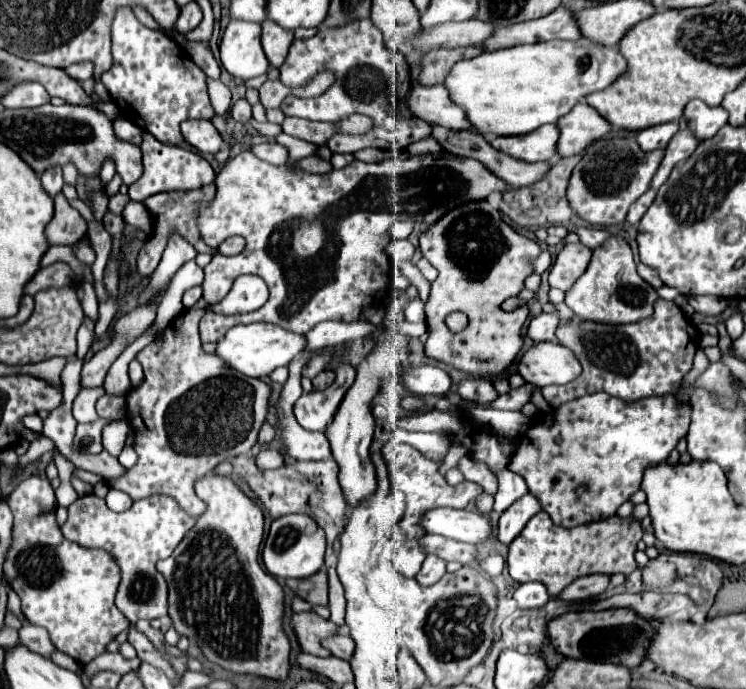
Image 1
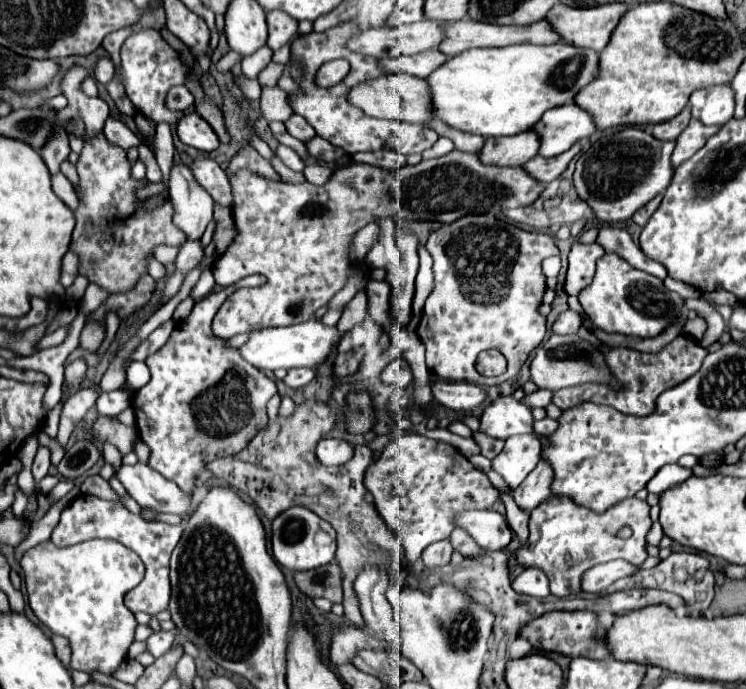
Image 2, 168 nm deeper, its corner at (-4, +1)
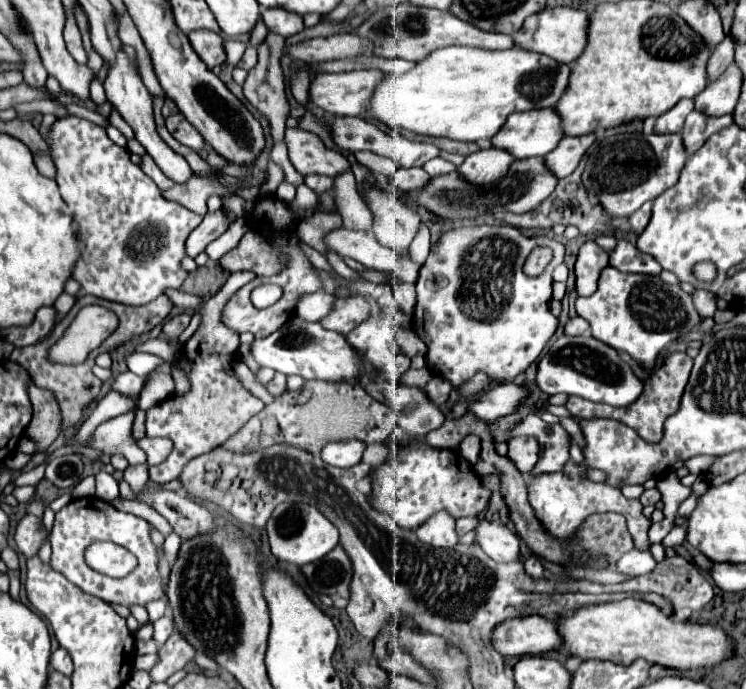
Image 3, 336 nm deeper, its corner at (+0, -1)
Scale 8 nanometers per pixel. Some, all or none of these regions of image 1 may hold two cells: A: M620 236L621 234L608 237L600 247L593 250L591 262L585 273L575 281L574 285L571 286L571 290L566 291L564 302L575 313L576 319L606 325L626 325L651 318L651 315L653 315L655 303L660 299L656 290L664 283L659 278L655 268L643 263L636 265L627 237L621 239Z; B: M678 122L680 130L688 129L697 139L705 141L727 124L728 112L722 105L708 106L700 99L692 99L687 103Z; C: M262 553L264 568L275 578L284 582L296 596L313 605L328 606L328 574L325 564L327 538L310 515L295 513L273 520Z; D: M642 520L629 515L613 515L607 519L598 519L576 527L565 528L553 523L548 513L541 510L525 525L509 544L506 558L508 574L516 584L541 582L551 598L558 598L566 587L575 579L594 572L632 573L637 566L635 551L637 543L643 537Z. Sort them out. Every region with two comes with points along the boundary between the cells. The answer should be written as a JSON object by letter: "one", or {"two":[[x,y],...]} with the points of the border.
{"A":{"two":[[638,265],[636,272],[656,289]]},"B":"one","C":{"two":[[323,568],[305,578],[288,577],[284,582]]},"D":"one"}

